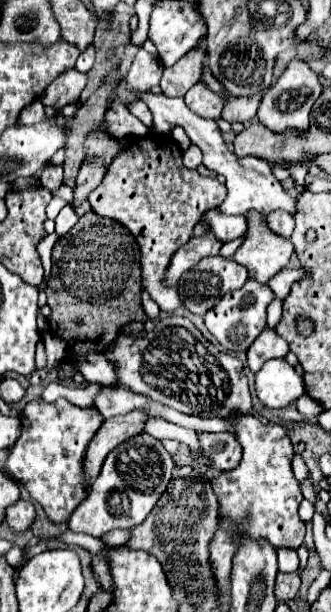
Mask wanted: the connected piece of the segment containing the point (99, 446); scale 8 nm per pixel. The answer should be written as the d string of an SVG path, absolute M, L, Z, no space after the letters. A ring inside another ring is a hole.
M137 408L135 412L127 412L123 416L115 416L103 422L99 432L95 434L95 440L91 440L83 460L87 482L93 482L99 476L103 460L113 448L117 448L121 442L129 440L131 436L139 436L139 432L145 432L143 426L149 418L151 416L147 416L145 412L139 412Z

